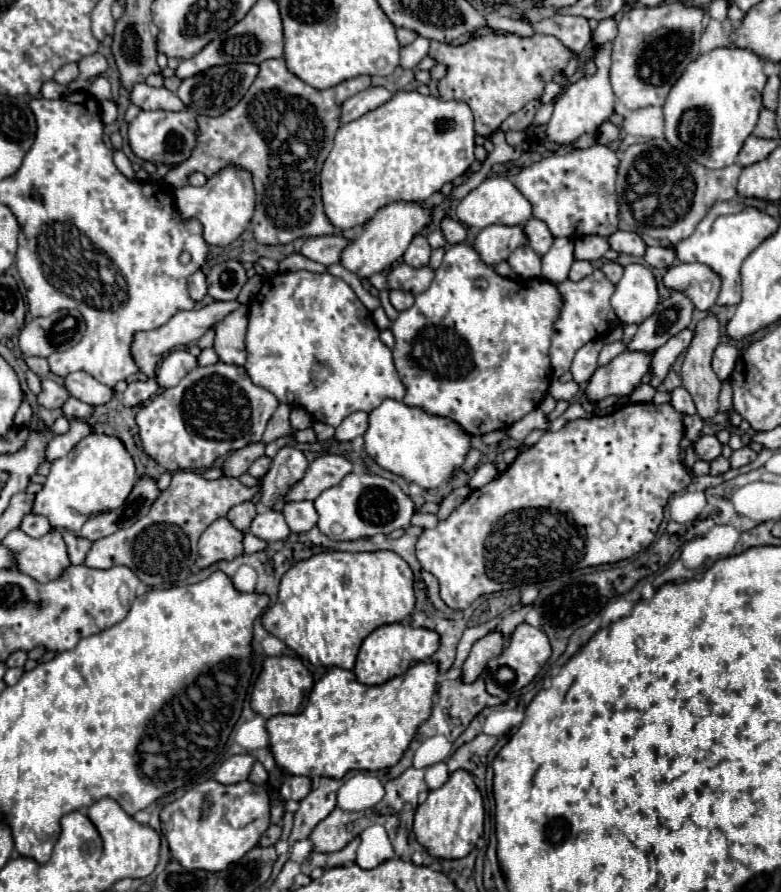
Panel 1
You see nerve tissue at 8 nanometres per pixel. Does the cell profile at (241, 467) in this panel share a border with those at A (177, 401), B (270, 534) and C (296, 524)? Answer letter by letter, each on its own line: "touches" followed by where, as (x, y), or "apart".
A: touches (243, 447)
B: apart
C: apart

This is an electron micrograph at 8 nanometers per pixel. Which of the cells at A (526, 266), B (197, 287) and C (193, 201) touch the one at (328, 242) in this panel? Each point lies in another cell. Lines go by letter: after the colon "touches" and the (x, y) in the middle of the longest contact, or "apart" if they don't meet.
A: apart
B: apart
C: apart

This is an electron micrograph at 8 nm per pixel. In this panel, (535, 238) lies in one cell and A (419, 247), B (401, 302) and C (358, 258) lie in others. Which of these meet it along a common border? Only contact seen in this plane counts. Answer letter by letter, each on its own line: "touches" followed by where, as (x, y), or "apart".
A: apart
B: apart
C: apart

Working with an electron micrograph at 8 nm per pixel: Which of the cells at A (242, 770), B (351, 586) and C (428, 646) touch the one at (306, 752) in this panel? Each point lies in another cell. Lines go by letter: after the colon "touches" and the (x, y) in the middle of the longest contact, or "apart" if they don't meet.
A: apart
B: touches (339, 667)
C: touches (390, 678)

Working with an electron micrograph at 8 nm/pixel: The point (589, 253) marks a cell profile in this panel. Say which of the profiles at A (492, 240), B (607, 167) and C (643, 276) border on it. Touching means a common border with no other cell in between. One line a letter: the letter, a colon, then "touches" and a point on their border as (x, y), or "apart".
A: apart
B: touches (591, 235)
C: apart

